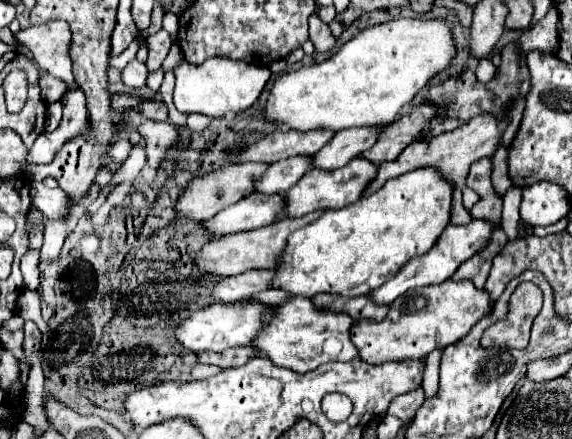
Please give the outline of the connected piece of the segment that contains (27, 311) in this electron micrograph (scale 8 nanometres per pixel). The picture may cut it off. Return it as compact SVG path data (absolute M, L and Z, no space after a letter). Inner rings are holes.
M25 289L18 297L17 311L18 314L25 320L34 321L42 333L48 331L48 324L44 321L41 315L41 300L40 293L37 290Z

